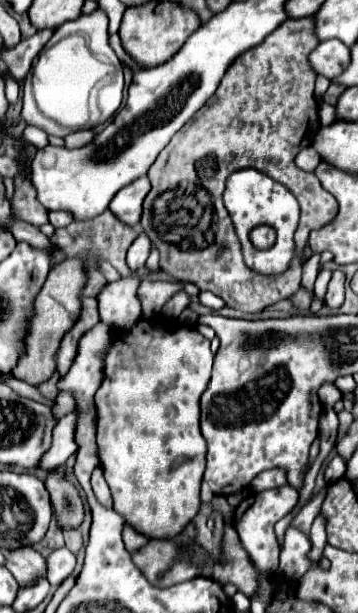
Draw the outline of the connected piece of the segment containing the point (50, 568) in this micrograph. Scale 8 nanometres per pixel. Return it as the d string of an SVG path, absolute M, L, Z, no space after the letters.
M57 548L47 558L47 580L51 588L57 588L75 568L75 556L67 548Z

